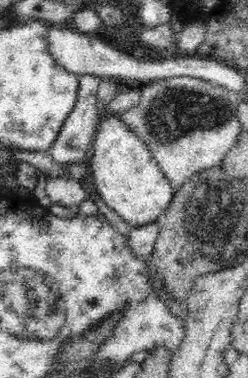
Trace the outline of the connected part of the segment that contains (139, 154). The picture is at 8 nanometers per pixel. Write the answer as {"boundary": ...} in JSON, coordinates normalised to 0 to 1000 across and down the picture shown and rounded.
{"boundary":[[[480,299],[435,304],[395,336],[355,421],[355,455],[371,503],[532,603],[629,585],[706,511],[605,394],[480,315]]]}

